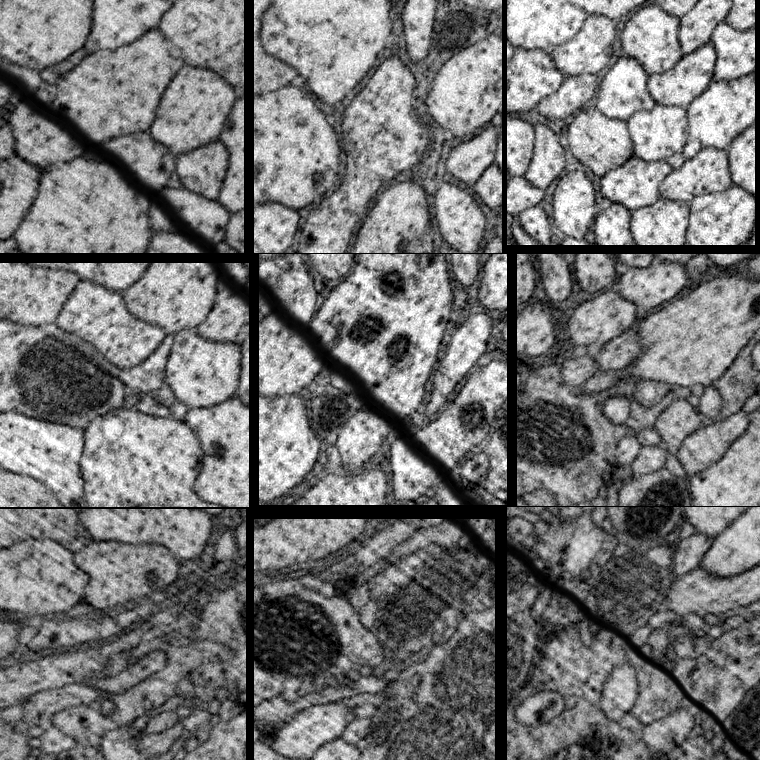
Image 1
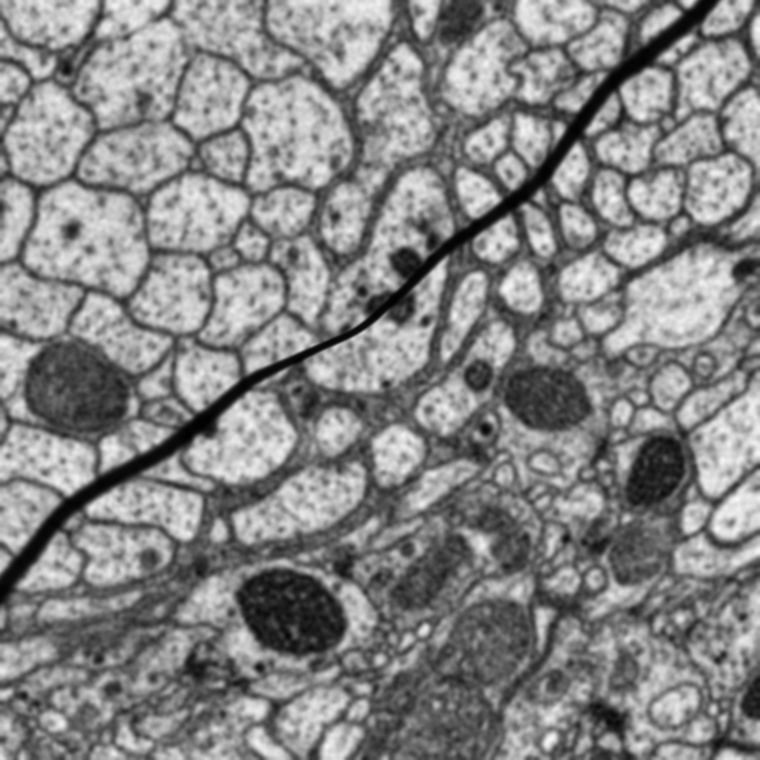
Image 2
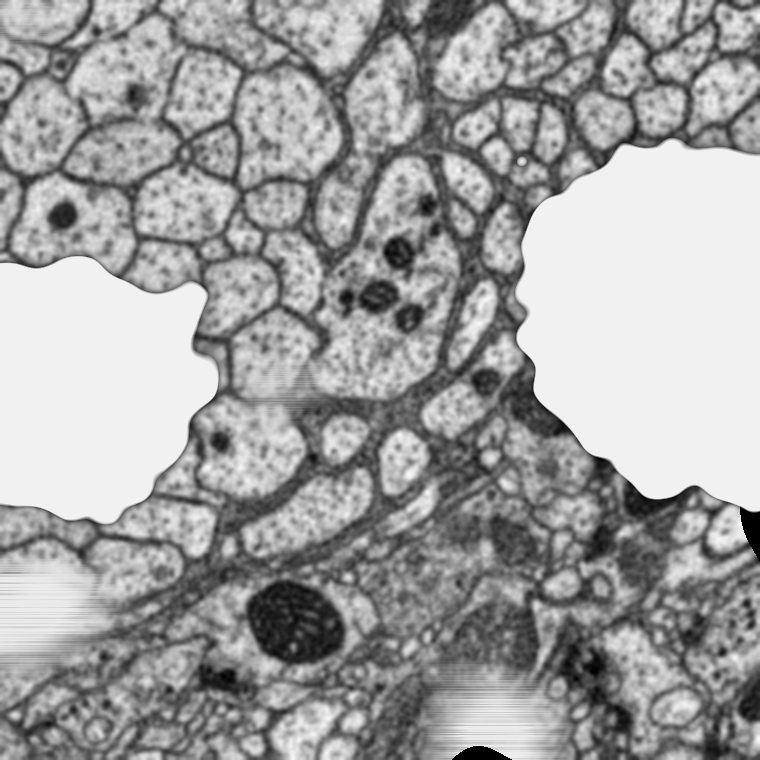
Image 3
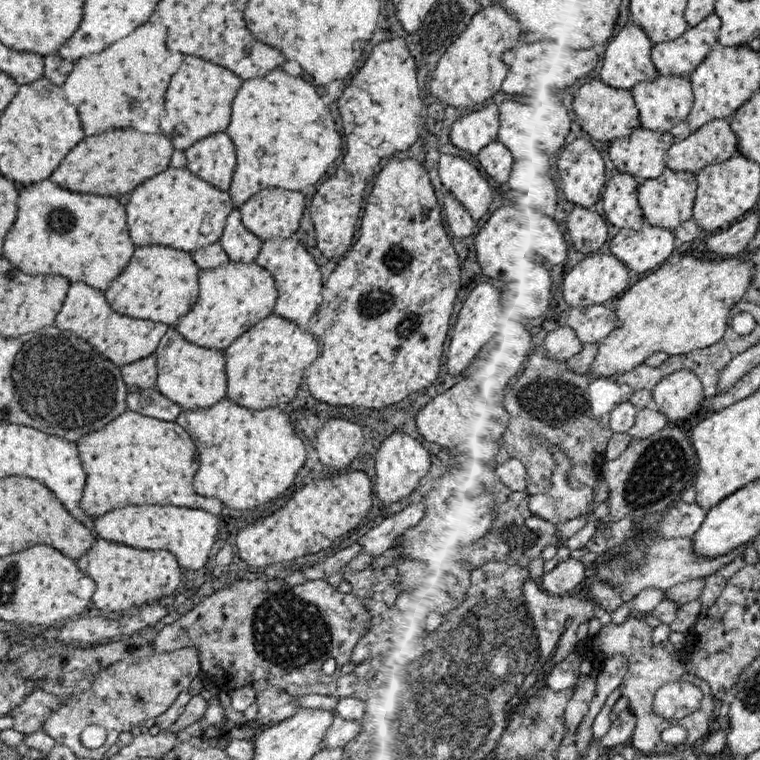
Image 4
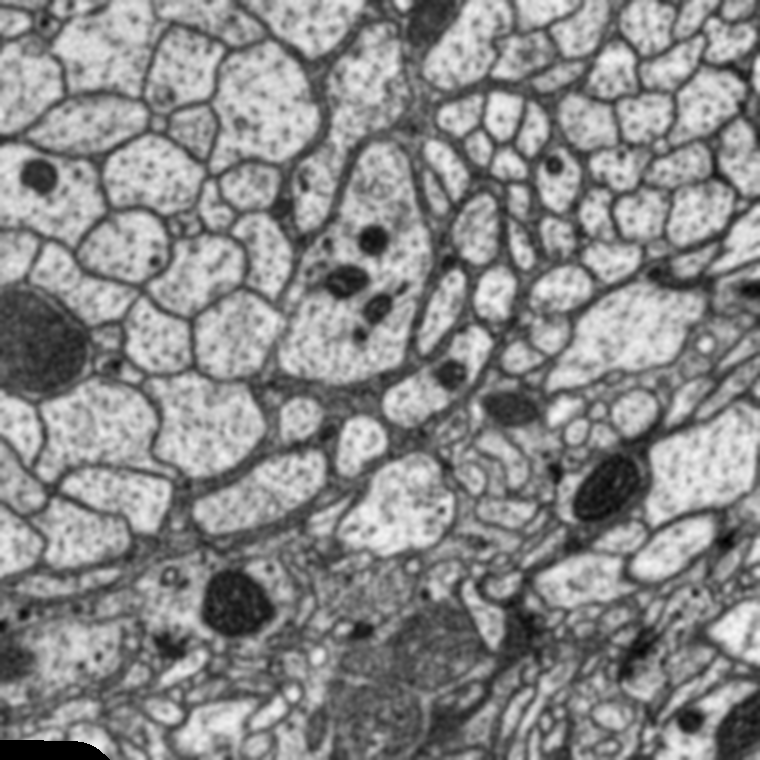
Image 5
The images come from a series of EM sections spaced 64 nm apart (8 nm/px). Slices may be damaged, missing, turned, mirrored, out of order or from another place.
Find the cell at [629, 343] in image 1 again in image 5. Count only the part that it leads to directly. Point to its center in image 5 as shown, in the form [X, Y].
[555, 336]

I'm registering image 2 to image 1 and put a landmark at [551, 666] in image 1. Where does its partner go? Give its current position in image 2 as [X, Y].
[555, 647]

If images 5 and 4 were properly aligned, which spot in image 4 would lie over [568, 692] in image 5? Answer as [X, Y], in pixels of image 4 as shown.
[629, 681]

